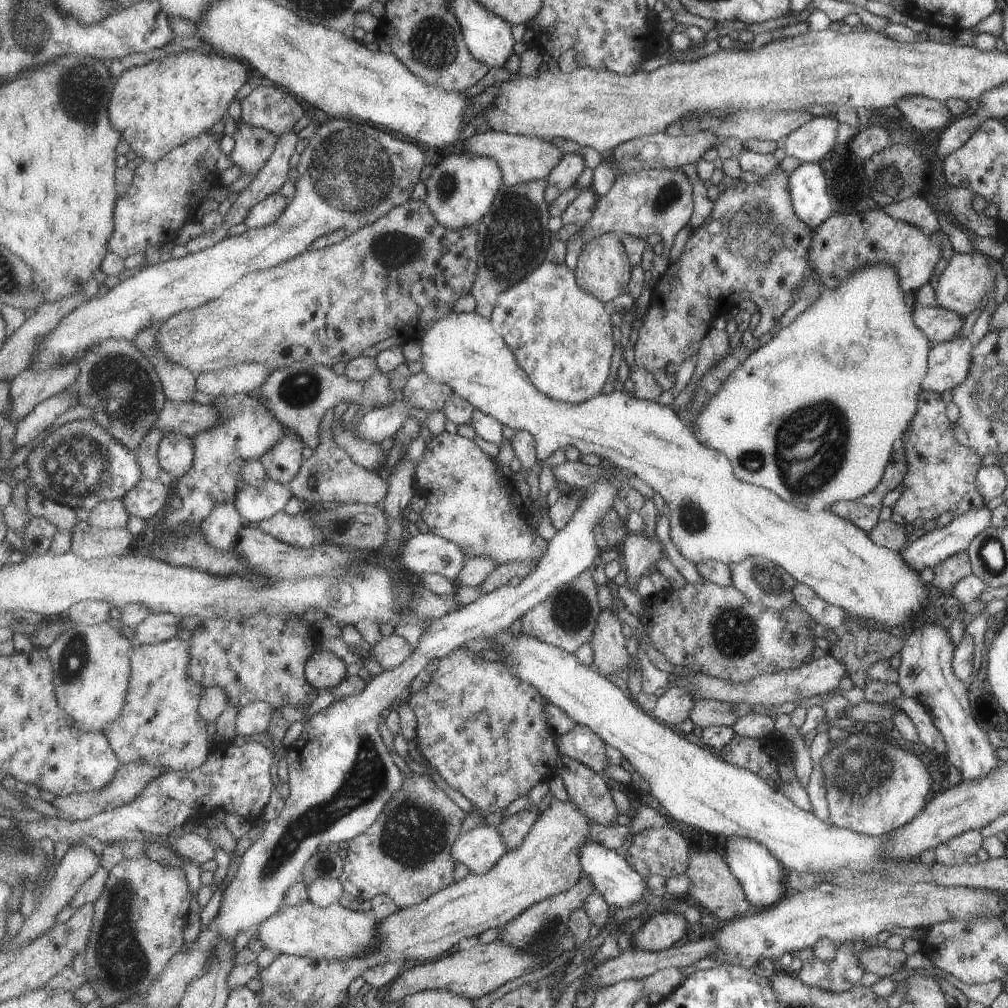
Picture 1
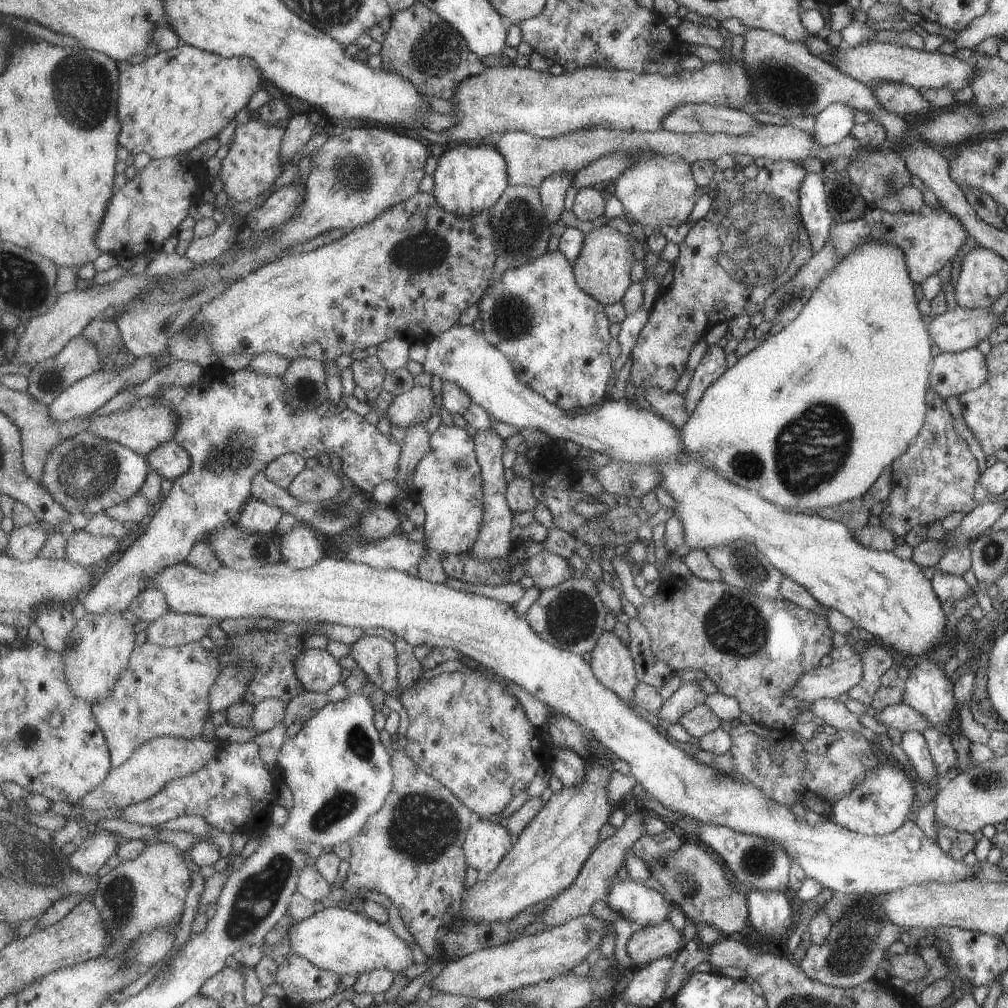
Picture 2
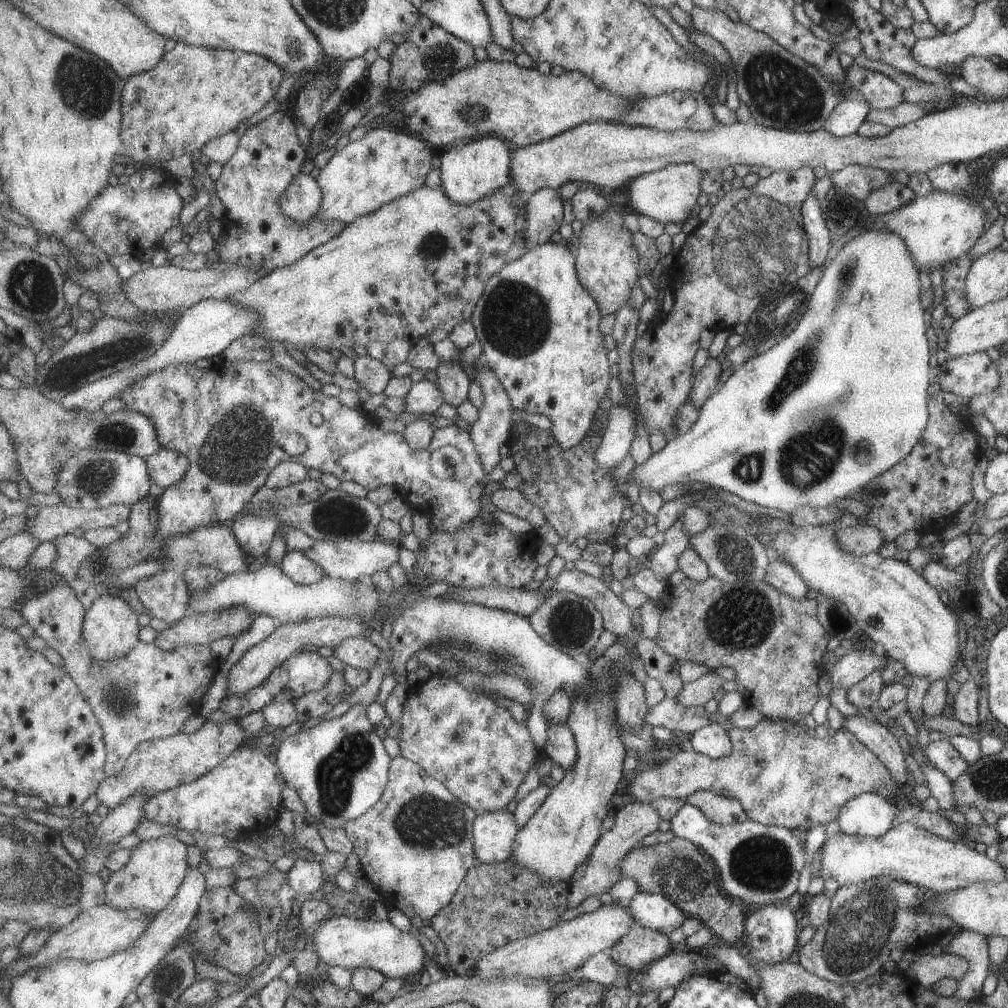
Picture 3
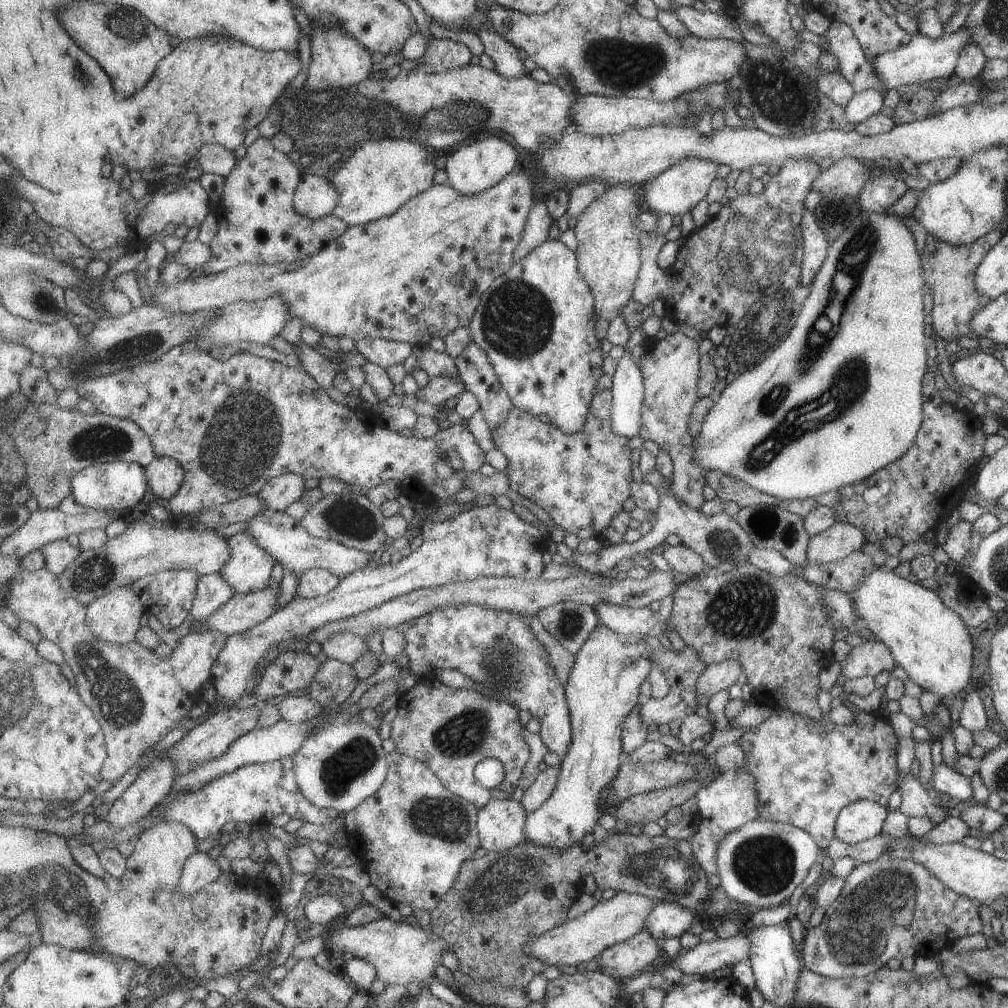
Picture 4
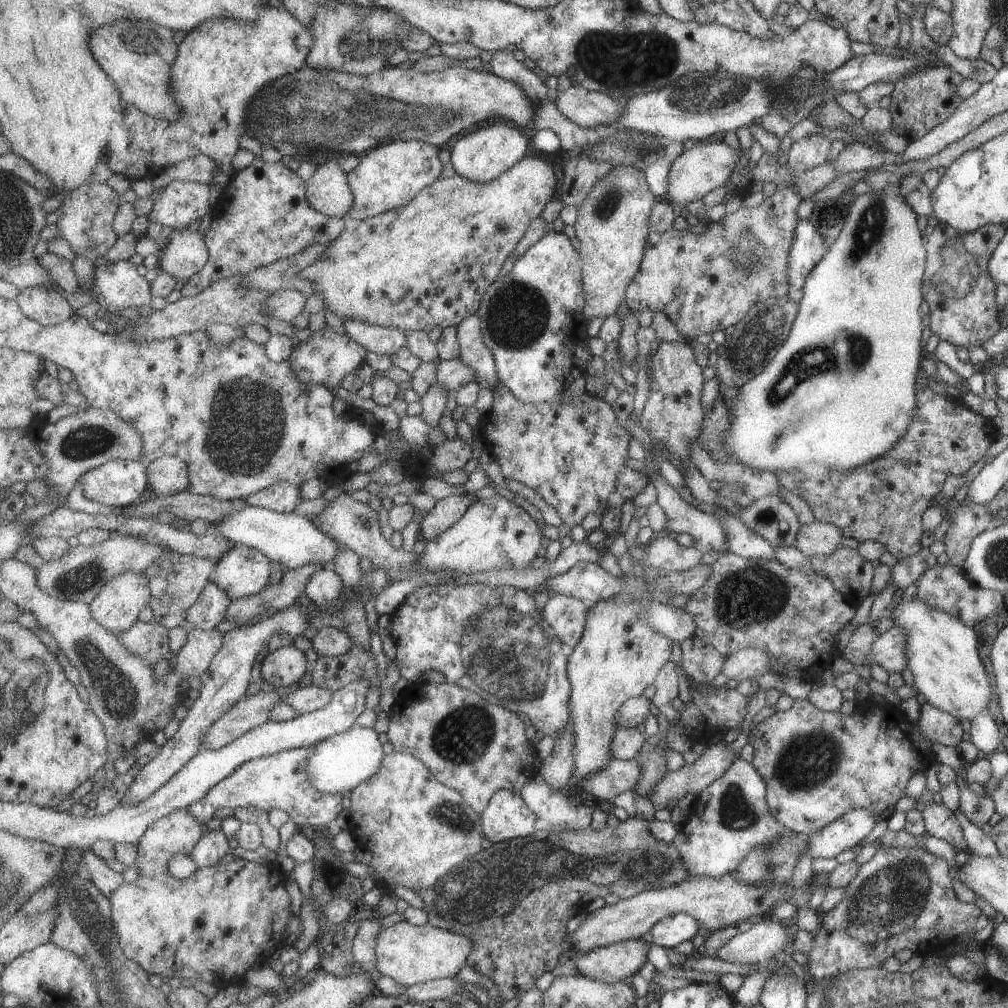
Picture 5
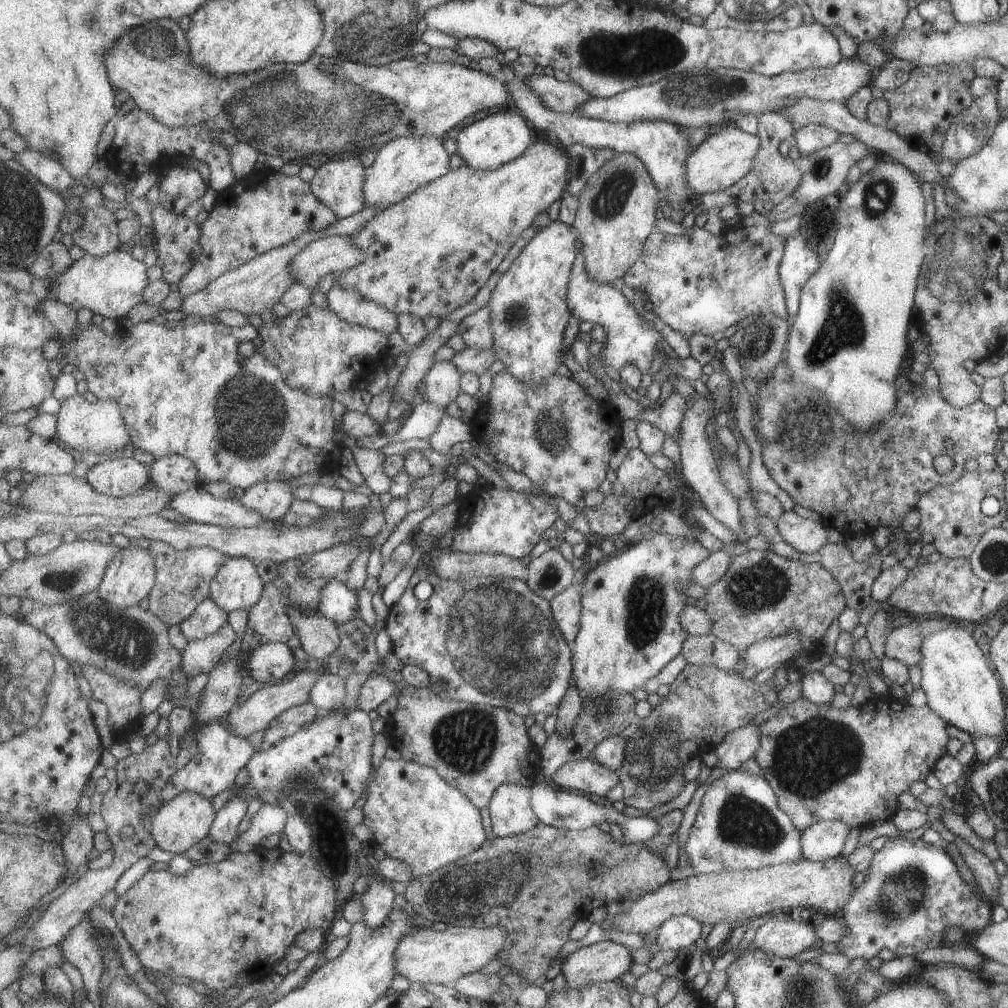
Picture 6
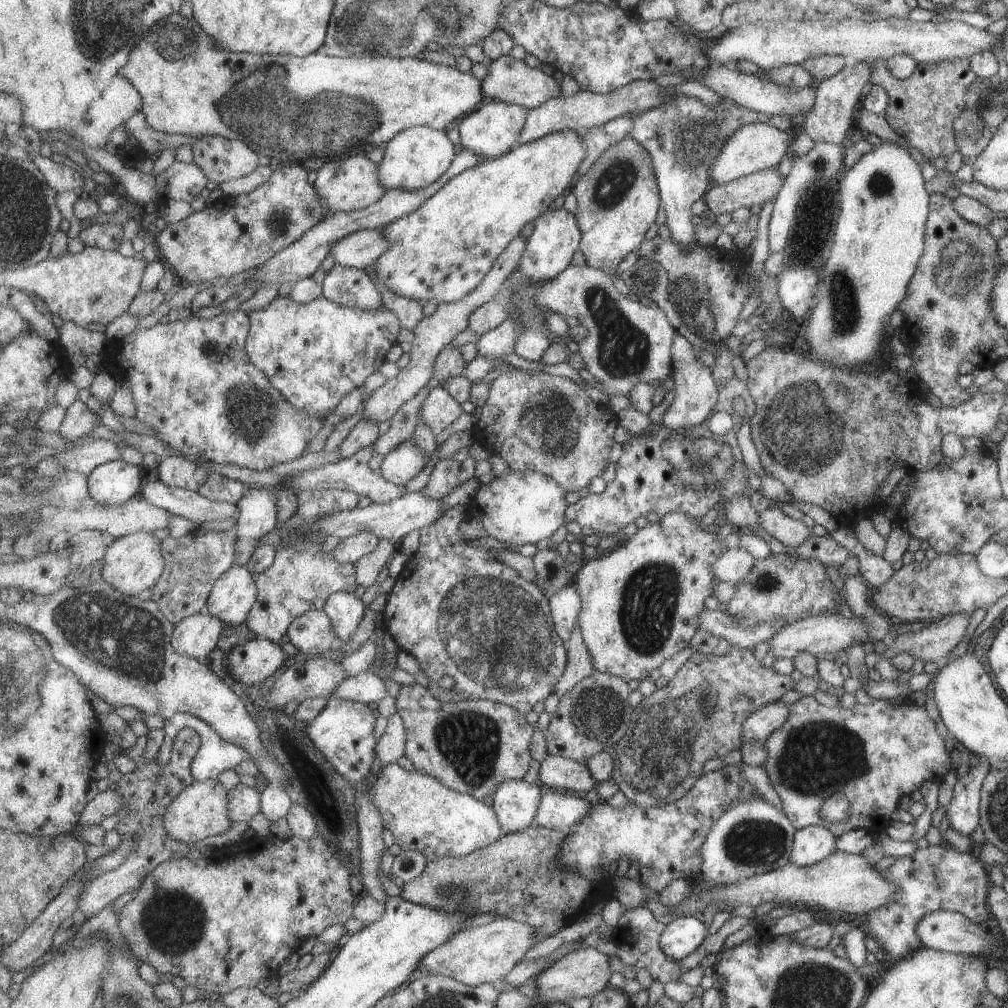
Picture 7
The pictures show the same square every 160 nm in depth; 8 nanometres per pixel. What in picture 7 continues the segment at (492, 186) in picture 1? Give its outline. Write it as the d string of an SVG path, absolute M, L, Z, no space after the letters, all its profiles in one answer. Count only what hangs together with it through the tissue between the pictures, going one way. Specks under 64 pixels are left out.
M485 101L459 124L463 148L468 148L480 154L484 160L503 156L517 144L521 144L520 134L528 120L529 113L530 110L526 106L517 103Z

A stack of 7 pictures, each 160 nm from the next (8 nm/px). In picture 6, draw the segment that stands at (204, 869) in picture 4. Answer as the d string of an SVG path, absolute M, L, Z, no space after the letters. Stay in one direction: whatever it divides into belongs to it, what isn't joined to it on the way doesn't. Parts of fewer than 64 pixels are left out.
M239 794L233 795L218 811L209 834L212 840L230 845L238 837L239 824L247 816L249 808L249 802Z

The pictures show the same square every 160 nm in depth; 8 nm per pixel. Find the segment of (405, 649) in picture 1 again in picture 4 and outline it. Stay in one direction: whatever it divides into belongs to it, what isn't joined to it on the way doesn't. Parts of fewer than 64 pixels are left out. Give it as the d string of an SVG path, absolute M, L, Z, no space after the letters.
M351 631L340 632L330 636L322 645L322 652L329 659L337 659L341 662L353 665L363 653L369 651L367 641Z

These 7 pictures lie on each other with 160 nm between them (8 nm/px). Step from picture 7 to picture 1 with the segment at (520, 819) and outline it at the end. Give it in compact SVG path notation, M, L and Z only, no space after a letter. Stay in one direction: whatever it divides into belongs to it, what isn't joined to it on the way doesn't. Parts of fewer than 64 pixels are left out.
M483 824L463 832L453 845L452 855L458 864L465 864L470 872L482 875L488 873L508 851L507 843L500 830L492 825Z

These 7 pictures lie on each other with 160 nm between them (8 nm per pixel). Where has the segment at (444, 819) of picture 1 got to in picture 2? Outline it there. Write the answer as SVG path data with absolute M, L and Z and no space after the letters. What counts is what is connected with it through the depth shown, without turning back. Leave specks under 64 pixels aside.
M394 748L392 765L396 777L383 808L368 818L363 830L351 840L350 871L343 888L357 896L379 891L395 903L405 927L426 952L438 950L439 935L447 924L448 912L466 893L467 855L464 849L475 812L440 780L429 776L405 751Z

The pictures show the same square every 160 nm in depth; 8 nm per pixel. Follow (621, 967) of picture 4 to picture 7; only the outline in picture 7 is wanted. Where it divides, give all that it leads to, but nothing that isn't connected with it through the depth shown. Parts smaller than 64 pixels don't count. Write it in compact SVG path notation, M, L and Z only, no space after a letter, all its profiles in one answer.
M581 946L580 949L575 949L561 957L550 968L534 978L537 984L536 991L538 991L537 1002L538 1004L539 1002L553 1004L558 1001L561 1004L567 1004L567 1002L577 1000L579 997L591 999L598 992L607 988L610 974L611 970L607 966L605 954L601 954L599 950L593 948Z

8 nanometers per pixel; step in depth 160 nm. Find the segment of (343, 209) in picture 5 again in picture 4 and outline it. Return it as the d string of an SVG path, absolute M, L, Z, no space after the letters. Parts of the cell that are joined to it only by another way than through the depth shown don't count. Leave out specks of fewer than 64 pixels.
M316 175L303 178L294 198L296 209L312 219L334 214L341 200L342 194L333 180Z

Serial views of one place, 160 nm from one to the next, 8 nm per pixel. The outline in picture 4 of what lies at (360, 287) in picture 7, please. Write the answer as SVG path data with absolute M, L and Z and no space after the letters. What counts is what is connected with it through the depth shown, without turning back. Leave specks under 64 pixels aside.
M367 337L355 342L356 351L363 355L365 360L378 364L383 368L399 364L399 362L404 363L414 352L414 347L408 342L382 338Z

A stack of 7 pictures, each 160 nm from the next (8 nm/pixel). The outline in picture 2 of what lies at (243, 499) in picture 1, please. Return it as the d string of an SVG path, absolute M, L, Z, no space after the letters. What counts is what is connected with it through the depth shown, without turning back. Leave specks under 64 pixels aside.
M251 498L236 519L236 523L252 533L275 534L285 514L281 507Z

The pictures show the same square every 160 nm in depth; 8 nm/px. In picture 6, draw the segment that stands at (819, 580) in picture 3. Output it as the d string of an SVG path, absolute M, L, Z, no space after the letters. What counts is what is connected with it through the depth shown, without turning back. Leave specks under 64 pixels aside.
M948 628L926 636L920 646L919 692L924 694L924 702L931 710L951 726L969 733L973 740L989 737L1003 744L1007 740L1003 738L1005 706L999 682L981 651L965 630Z

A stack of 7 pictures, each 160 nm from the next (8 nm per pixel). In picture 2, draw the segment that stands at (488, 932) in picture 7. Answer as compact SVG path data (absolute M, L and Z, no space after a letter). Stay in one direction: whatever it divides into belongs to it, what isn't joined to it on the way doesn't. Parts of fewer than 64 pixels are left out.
M324 908L302 921L294 921L288 931L290 946L301 957L308 958L322 969L342 975L362 975L375 969L387 969L403 974L413 963L409 944L385 923L373 920L364 913Z

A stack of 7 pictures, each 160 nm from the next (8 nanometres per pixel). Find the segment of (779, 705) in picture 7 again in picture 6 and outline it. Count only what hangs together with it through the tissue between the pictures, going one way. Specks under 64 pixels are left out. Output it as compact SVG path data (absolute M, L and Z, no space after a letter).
M748 723L732 730L716 749L712 750L718 758L717 765L713 767L714 774L721 769L735 771L745 760L754 756L760 746L760 726L761 724Z

